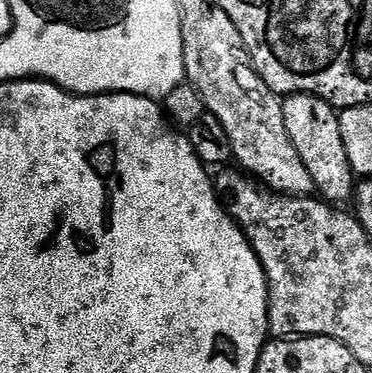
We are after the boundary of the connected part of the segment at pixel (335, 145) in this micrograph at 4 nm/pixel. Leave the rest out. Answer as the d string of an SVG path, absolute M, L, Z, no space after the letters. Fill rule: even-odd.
M313 93L287 96L282 106L288 135L292 135L292 143L296 143L296 151L300 151L308 175L312 175L315 190L330 203L342 203L338 201L346 201L349 197L351 200L356 193L356 178L348 163L348 151L344 151L344 139L340 137L340 123L334 106L321 101Z

